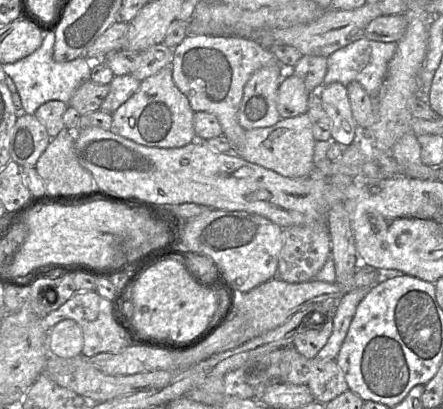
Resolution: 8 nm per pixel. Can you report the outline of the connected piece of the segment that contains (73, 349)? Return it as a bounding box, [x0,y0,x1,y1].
[48,319,83,358]

